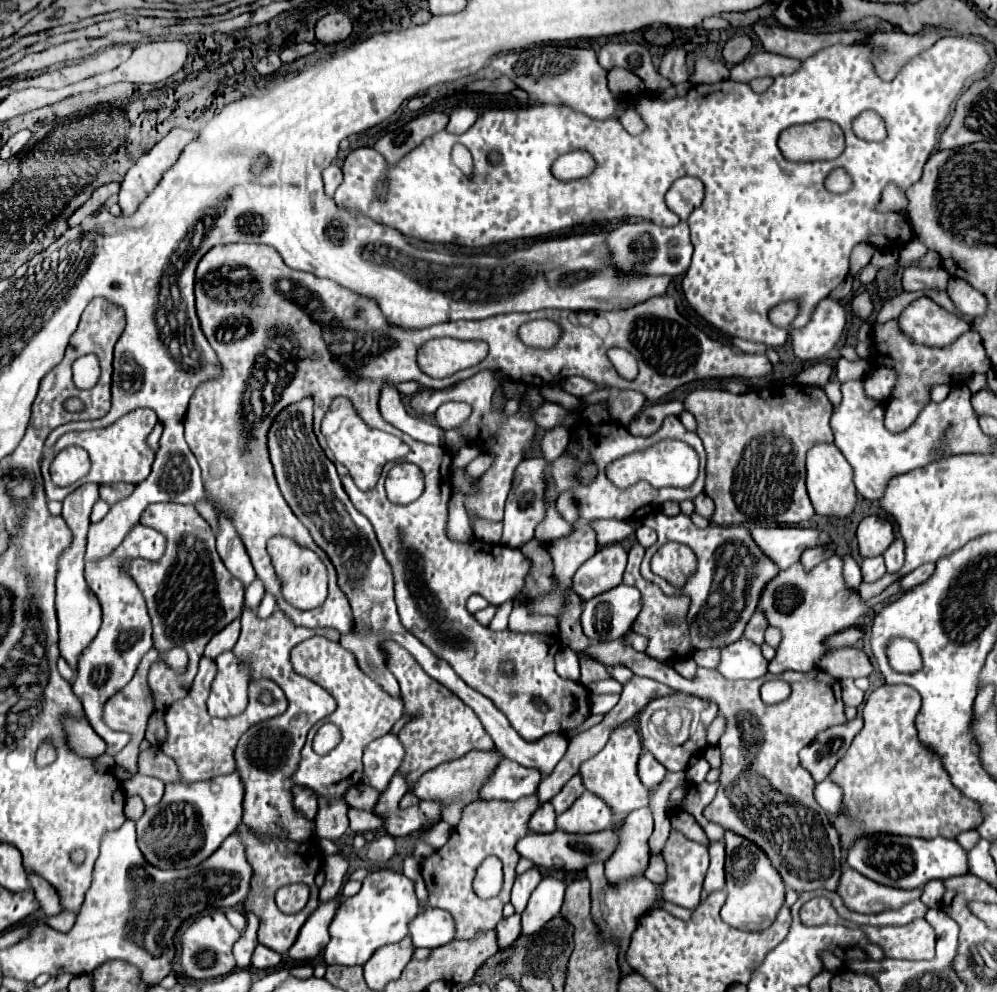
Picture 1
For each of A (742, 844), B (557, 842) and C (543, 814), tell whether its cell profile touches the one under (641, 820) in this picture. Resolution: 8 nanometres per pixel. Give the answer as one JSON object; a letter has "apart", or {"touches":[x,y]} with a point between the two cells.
{"A":"apart","B":{"touches":[614,845]},"C":"apart"}

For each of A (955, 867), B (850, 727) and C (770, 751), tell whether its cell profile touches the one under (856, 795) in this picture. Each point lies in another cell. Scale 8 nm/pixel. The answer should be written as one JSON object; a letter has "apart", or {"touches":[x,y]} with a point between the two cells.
{"A":{"touches":[901,835]},"B":{"touches":[849,746]},"C":{"touches":[839,835]}}

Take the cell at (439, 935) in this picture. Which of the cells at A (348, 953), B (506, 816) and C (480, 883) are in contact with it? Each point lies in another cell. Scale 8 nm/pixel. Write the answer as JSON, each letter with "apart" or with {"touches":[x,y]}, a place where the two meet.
{"A":{"touches":[411,920]},"B":{"touches":[448,912]},"C":"apart"}

